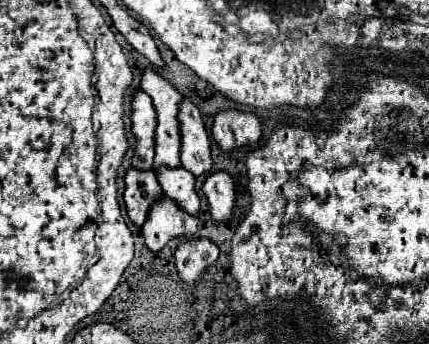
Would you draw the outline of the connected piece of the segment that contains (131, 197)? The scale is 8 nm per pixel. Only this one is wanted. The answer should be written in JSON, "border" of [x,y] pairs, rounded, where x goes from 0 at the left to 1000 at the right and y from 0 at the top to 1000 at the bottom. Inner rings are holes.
{"border":[[[301,488],[291,512],[291,599],[296,599],[296,628],[305,645],[329,663],[333,645],[343,640],[343,622],[352,599],[375,576],[375,541],[366,529],[366,512],[347,500],[324,500]]]}

